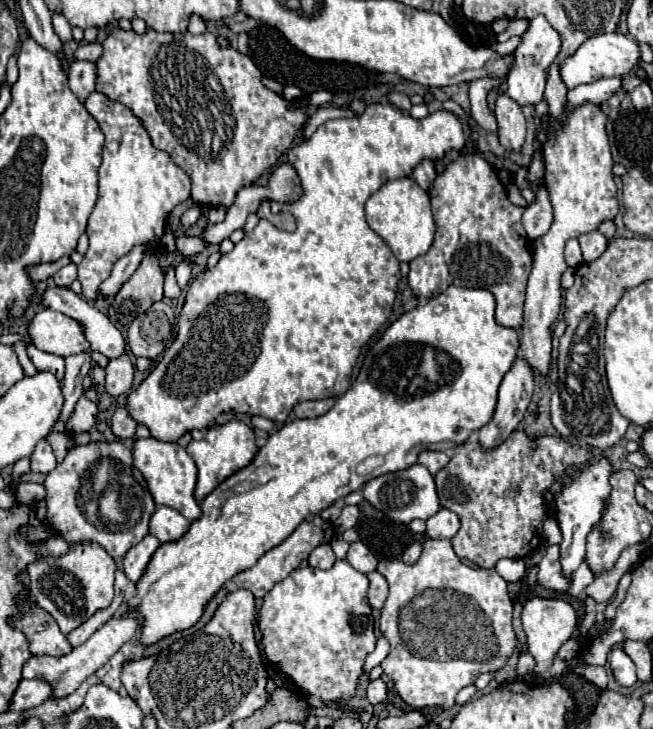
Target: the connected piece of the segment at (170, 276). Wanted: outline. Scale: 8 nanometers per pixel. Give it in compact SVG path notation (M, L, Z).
M171 265L171 267L167 269L167 273L165 273L165 297L177 299L179 293L181 293L181 289L179 289L179 285L177 285L177 281L175 281L175 267Z

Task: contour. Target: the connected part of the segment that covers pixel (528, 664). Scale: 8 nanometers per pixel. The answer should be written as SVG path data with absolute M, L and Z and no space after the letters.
M523 653L521 657L519 657L519 665L517 665L517 677L525 677L525 675L529 675L533 669L535 669L535 659L533 659L533 655L529 655L529 653Z

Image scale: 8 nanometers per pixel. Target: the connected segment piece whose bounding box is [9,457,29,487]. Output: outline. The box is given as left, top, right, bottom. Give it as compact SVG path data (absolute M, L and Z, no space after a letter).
M29 457L25 459L19 459L15 465L13 465L13 473L11 473L11 483L9 487L15 487L19 483L19 479L29 471Z

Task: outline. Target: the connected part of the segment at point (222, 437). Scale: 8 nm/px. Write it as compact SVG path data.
M237 419L229 421L225 425L207 429L205 437L201 441L191 441L187 445L187 453L193 457L193 461L197 463L197 469L199 469L195 499L203 501L217 485L221 485L233 473L237 473L243 467L247 467L255 459L257 451L259 451L259 447L255 443L255 431L253 431L253 427L249 427L247 423L237 421Z

